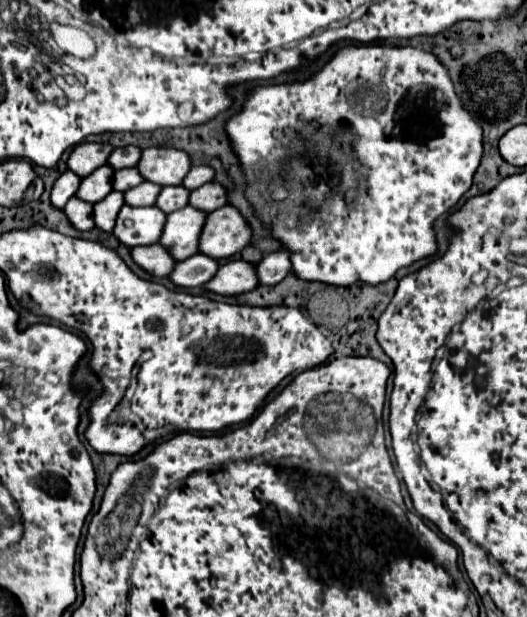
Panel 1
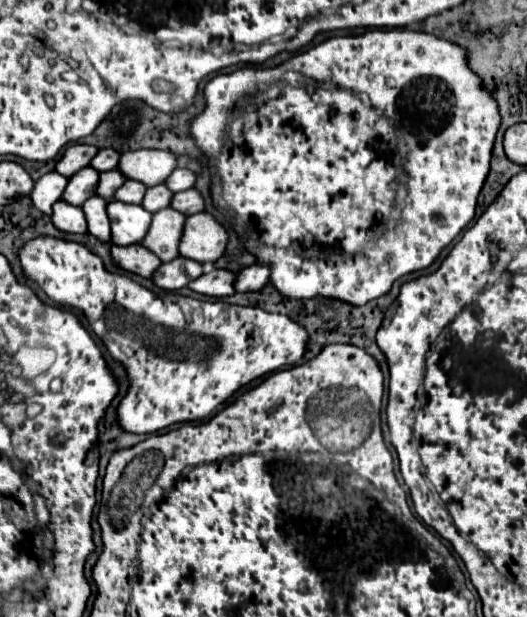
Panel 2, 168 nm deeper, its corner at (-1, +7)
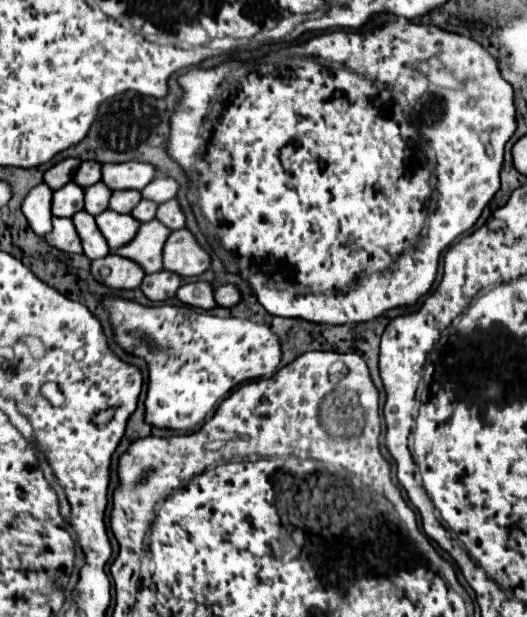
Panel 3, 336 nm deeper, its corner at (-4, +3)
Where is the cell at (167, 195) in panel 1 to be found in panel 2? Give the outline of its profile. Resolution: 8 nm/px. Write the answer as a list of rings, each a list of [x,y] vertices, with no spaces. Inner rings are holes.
[[[157,184],[157,186],[151,186],[147,188],[145,196],[143,196],[143,202],[141,206],[147,210],[147,212],[157,212],[161,208],[167,208],[169,202],[171,202],[171,190],[165,186],[165,184]]]

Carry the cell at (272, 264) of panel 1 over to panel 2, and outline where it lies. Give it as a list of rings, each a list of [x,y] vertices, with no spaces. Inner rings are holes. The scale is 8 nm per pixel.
[[[253,264],[249,268],[243,268],[237,274],[235,280],[235,292],[255,292],[259,288],[263,288],[269,280],[269,268]]]

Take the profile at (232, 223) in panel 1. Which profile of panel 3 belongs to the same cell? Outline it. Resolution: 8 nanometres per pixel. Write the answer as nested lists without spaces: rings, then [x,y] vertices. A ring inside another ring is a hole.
[[[174,230],[164,246],[164,270],[172,270],[184,278],[200,276],[210,268],[210,254],[198,238],[188,230]]]

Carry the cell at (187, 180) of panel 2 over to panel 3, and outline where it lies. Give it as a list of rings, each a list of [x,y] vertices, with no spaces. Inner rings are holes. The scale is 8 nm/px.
[[[156,176],[144,190],[142,190],[142,198],[148,198],[148,200],[156,200],[158,204],[164,204],[166,200],[174,198],[180,190],[180,184],[170,178],[170,176]]]

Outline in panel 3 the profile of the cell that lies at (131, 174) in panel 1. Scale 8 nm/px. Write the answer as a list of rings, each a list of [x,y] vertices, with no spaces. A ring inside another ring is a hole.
[[[96,182],[94,186],[88,186],[84,194],[86,194],[86,204],[84,204],[84,208],[86,208],[92,216],[98,216],[100,212],[104,212],[104,210],[108,208],[112,190],[110,190],[104,182]]]

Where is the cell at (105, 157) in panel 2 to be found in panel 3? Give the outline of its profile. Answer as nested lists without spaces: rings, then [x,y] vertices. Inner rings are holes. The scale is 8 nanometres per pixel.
[[[94,160],[82,162],[76,176],[74,176],[74,182],[80,184],[82,188],[88,188],[88,186],[100,182],[100,180],[102,180],[102,166],[98,162],[94,162]]]

